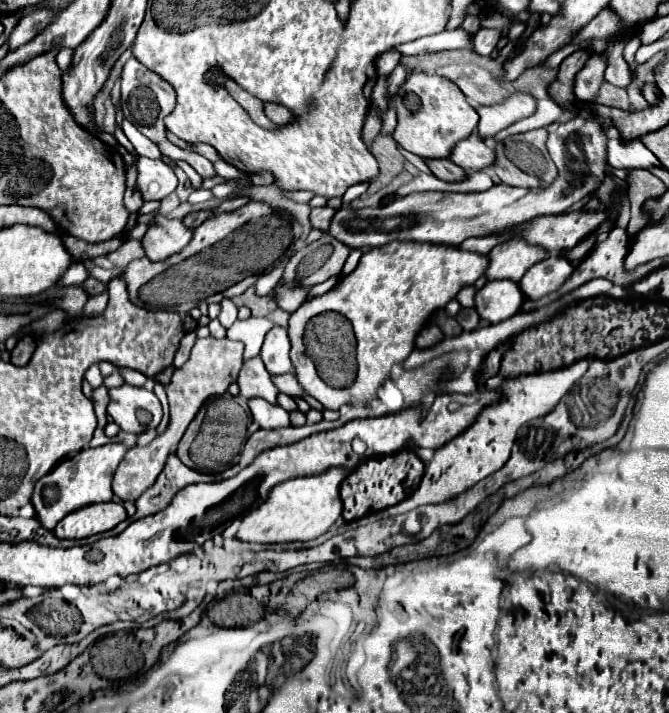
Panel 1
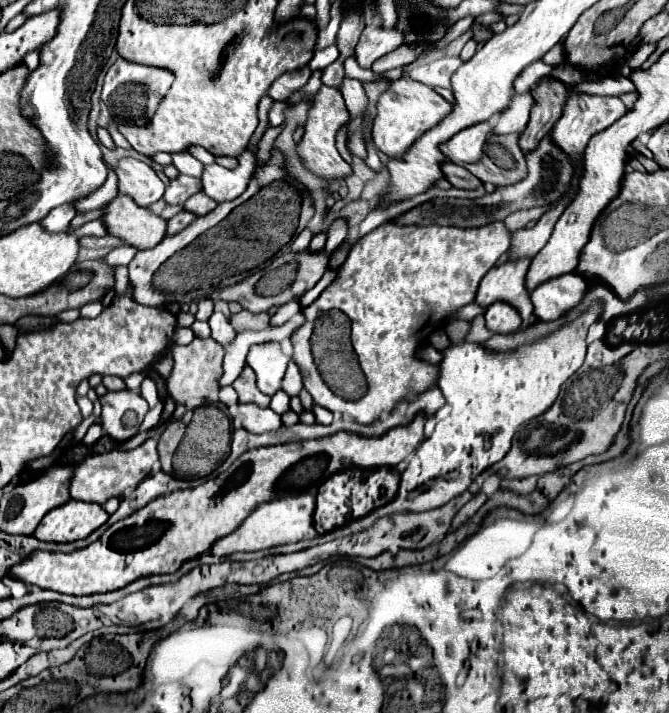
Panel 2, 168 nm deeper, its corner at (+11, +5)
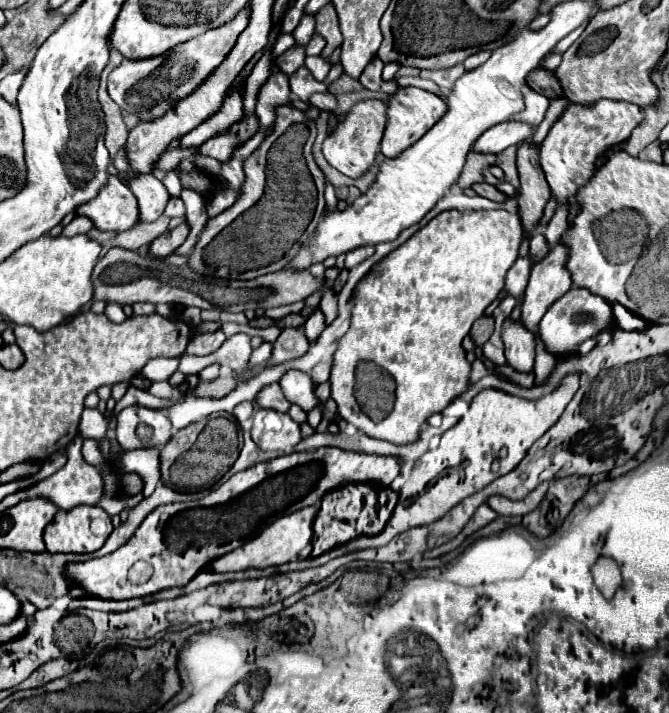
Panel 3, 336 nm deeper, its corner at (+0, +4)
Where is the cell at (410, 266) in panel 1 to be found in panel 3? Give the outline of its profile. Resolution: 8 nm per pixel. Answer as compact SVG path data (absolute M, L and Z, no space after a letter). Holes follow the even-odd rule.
M452 209L436 215L428 225L418 229L404 245L388 253L372 273L366 273L350 299L350 329L338 341L332 355L330 389L332 399L338 403L338 413L348 423L374 439L390 443L412 443L418 439L422 423L430 413L440 413L454 397L466 391L470 381L470 363L462 349L462 339L468 335L472 323L480 319L486 307L496 301L504 287L508 269L518 259L518 249L524 239L520 217L508 211L472 211L468 215ZM358 361L374 361L386 369L396 381L396 403L382 423L362 423L356 413L354 395L354 367Z

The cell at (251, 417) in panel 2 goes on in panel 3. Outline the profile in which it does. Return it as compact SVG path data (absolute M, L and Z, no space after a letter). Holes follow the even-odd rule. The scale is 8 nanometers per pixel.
M258 409L254 413L252 439L262 449L290 451L300 439L300 425L288 417L288 413L280 413L274 409Z

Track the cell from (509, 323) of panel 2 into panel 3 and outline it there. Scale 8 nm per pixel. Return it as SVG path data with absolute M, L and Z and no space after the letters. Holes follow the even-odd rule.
M510 317L502 325L502 341L508 363L516 371L532 371L534 367L534 333L524 327L522 321L512 321Z

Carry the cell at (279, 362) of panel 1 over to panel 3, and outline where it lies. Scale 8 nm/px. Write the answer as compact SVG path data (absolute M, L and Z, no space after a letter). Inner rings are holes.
M288 369L288 373L280 377L280 387L282 393L288 397L288 401L300 405L304 411L310 411L312 407L318 405L312 379L298 369Z

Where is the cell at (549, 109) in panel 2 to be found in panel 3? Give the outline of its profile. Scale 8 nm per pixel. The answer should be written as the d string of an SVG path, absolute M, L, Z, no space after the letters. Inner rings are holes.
M524 141L518 149L518 173L520 173L520 219L524 235L530 235L550 201L548 181L540 169L540 145Z

